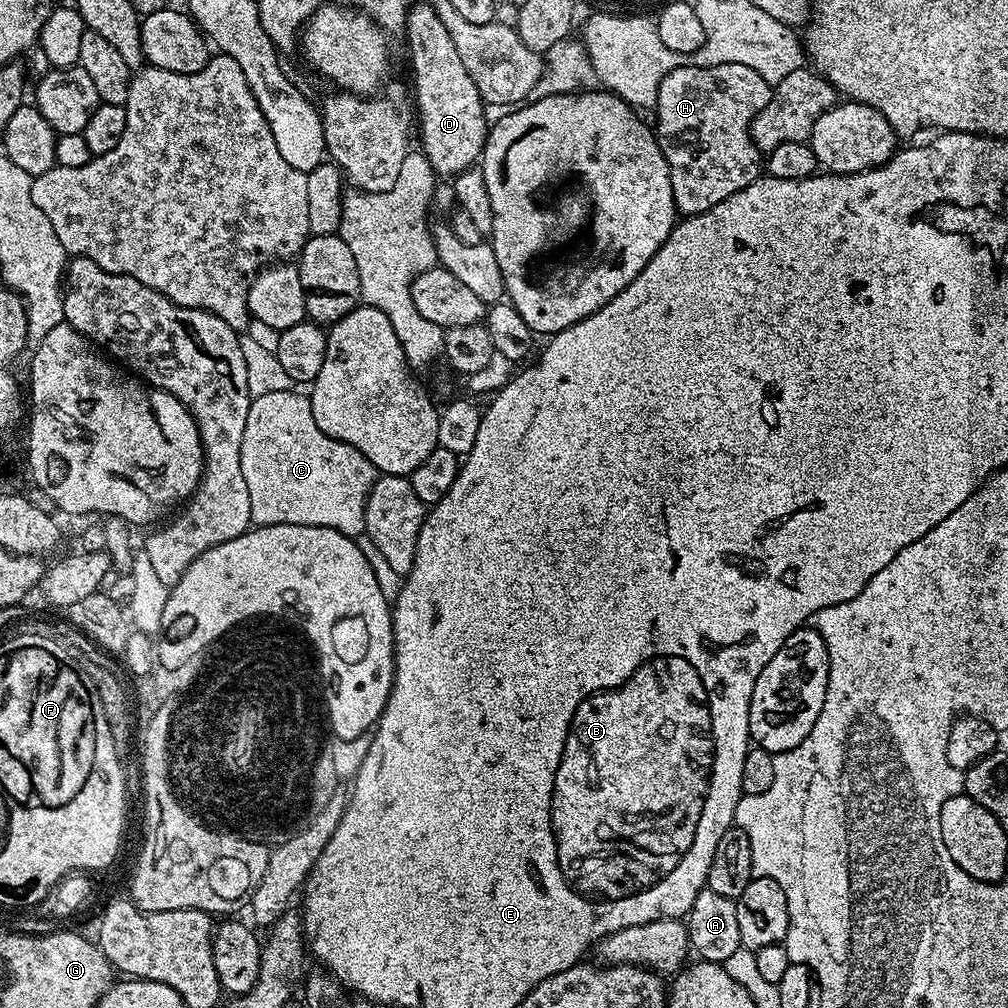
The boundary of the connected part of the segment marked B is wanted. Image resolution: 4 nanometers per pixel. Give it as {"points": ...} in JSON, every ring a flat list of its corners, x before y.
{"points":[[652,652,652,656,644,656,624,680,584,692,584,696,576,700,572,716,568,716,564,744,560,744,556,772,552,772,552,792,548,792,548,836,552,836,552,856,556,856,560,884,568,888,568,896,576,896,576,900,584,900,592,912,600,912,600,904,620,904,620,900,632,900,632,896,644,896,644,892,660,888,660,884,688,860,688,852,696,848,696,832,700,832,700,820,704,820,704,808,708,808,708,796,712,796,712,780,716,780,716,716,712,716,712,692,708,692,708,684,704,684,704,672,692,664,692,656,684,656,684,652]]}

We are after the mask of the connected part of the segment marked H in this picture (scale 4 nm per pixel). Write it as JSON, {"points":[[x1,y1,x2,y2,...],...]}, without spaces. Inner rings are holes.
{"points":[[688,62,668,74,658,86,657,100,654,105,656,141,670,170,670,186,674,194,677,213,687,218,697,216,714,206,718,206,730,194,738,194,762,176,762,153,752,141,754,118,770,102,773,85,768,84,762,75,749,66,736,64,710,65,697,67]]}

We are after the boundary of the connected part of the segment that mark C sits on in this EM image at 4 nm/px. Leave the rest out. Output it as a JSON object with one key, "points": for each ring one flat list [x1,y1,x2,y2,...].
{"points":[[293,390,291,392,279,392,278,394,262,394,253,399,250,410,246,414,246,430,242,430,240,461,242,462,242,478,246,478,246,486,250,493,250,514,252,515,253,525,293,524,294,526,318,526,319,528,333,528,353,538,363,537,365,535,364,511,366,510,366,502,376,481,378,471,371,464,370,459,366,458,354,446,335,440,318,428,318,424,314,420,309,397,304,392,303,394,300,392,303,391]]}

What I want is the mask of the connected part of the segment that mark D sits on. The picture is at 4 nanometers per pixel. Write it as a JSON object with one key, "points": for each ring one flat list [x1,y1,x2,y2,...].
{"points":[[426,2,411,4,402,32,408,35,408,48,412,51,412,84,416,87,416,108,420,111,419,147,437,177,454,178,481,159,490,131,490,120,484,117,486,105,478,94,478,86,474,86,474,78,470,78,466,66,462,66,458,46,454,46,454,38,450,38,450,30,442,26,442,18,438,18,434,6]]}

